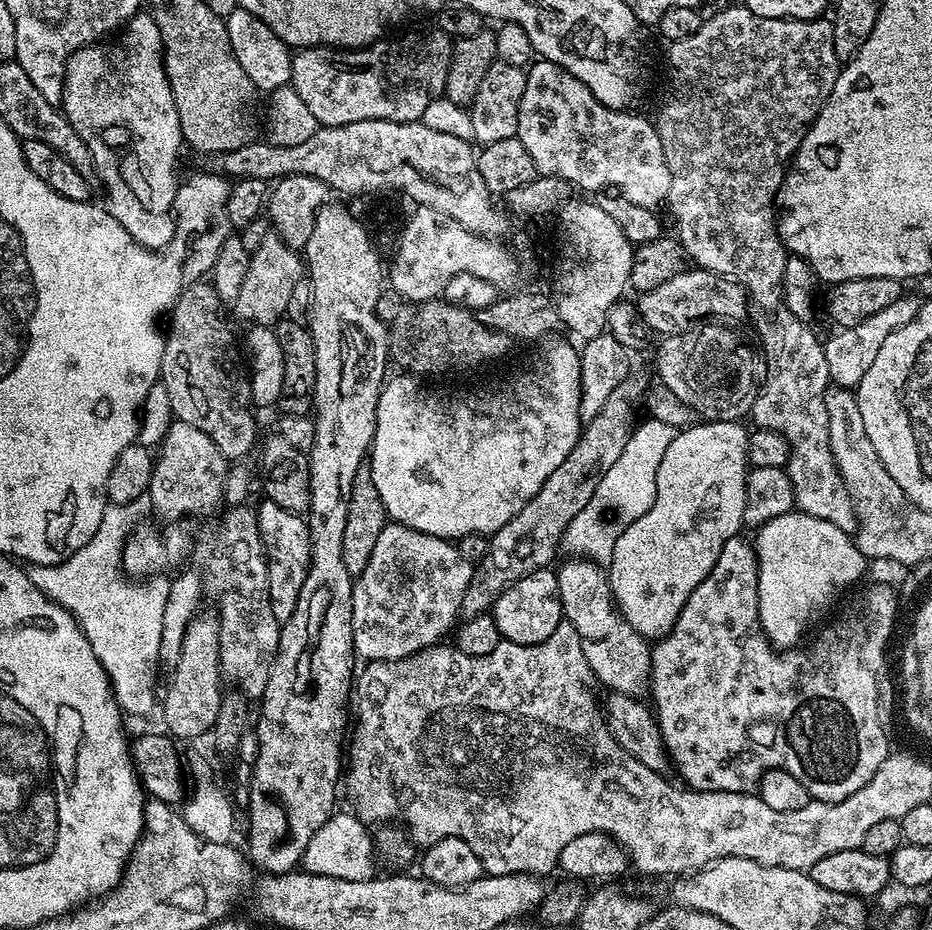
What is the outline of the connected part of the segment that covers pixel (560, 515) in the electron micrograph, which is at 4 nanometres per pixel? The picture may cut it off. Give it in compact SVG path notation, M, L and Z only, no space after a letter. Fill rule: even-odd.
M629 374L620 382L610 398L606 399L601 412L587 421L566 462L562 462L562 466L558 466L558 470L546 478L542 490L538 490L538 494L534 494L534 498L530 498L530 502L526 502L526 506L522 506L522 510L518 510L518 514L506 522L506 526L491 533L488 553L473 567L470 586L466 586L466 594L462 594L461 617L488 612L511 584L551 565L551 560L556 556L556 547L561 547L568 524L574 522L590 498L594 498L602 474L606 474L606 470L618 462L622 450L626 450L626 442L632 436L637 419L636 407L641 407L649 385L648 380L644 381L635 374Z

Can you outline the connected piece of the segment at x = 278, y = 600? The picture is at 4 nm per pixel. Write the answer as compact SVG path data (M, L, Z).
M267 498L261 499L260 508L255 509L260 541L264 547L264 557L268 560L268 593L274 606L291 606L300 593L300 583L308 573L308 563L312 557L308 521L303 515L283 509Z

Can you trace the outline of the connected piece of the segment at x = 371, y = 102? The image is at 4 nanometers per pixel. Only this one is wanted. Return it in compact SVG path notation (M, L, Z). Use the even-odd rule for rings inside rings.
M429 27L429 32L404 32L401 36L389 35L375 40L362 48L299 49L292 57L291 86L316 119L317 125L325 128L346 126L350 122L389 120L390 122L423 121L426 106L444 96L446 74L452 61L453 39L439 28Z

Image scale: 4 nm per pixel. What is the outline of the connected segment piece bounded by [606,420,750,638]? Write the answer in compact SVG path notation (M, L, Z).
M710 420L696 422L683 430L677 431L674 442L670 442L670 446L666 446L666 454L662 454L662 462L658 462L654 506L650 506L650 510L646 510L646 514L642 514L642 518L638 518L630 526L626 526L626 530L622 530L618 542L614 542L614 554L606 565L608 584L612 587L612 599L615 600L620 613L624 615L624 621L638 635L645 638L667 636L669 630L674 626L678 614L682 614L682 606L686 606L690 594L694 594L694 590L698 590L698 586L708 577L710 570L714 570L714 562L718 562L718 554L722 554L722 546L726 546L726 542L730 538L741 535L742 529L745 527L744 507L748 504L748 473L750 471L748 462L748 437L750 432L749 429L744 429L744 426L738 420Z

